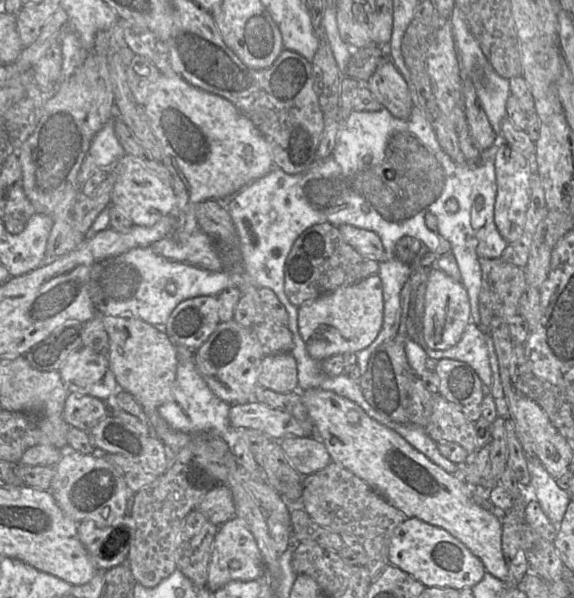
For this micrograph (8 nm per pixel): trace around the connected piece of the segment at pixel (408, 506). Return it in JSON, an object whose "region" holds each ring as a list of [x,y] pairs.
{"region":[[[319,388],[302,391],[301,397],[316,436],[323,442],[332,461],[363,480],[407,518],[417,518],[448,531],[481,560],[486,573],[501,581],[509,580],[509,569],[502,552],[500,517],[478,505],[471,498],[466,483],[457,474],[446,472],[397,432],[369,417],[359,405],[347,398]]]}

